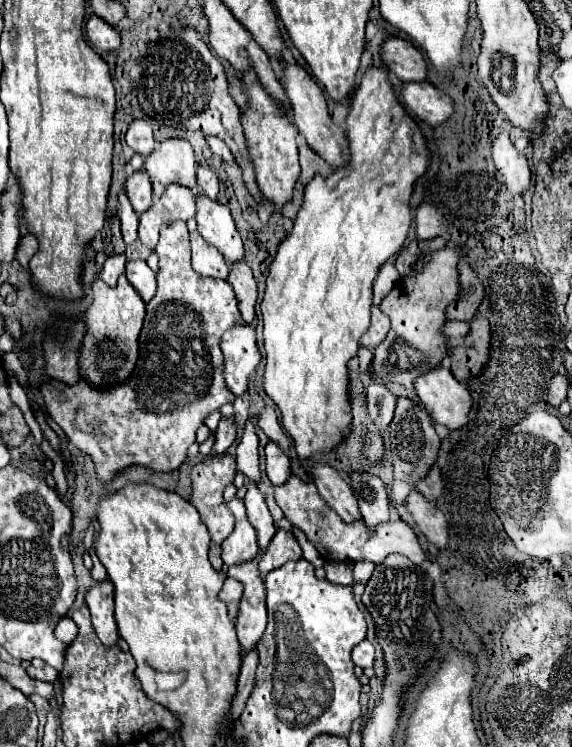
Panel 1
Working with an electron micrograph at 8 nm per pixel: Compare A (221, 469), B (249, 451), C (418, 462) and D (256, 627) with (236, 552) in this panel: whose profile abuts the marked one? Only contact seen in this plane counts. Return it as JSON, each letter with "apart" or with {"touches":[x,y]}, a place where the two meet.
{"A":{"touches":[223,541]},"B":"apart","C":"apart","D":{"touches":[243,562]}}

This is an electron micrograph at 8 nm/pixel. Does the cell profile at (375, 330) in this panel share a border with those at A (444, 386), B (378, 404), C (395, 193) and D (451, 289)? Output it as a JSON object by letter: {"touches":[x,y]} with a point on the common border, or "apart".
{"A":"apart","B":"apart","C":{"touches":[367,328]},"D":{"touches":[389,326]}}

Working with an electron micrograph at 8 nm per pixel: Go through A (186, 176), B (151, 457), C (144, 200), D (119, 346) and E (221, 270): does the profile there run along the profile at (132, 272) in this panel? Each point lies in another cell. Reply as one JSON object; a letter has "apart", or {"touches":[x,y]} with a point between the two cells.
{"A":"apart","B":{"touches":[156,288]},"C":"apart","D":{"touches":[134,288]},"E":"apart"}

